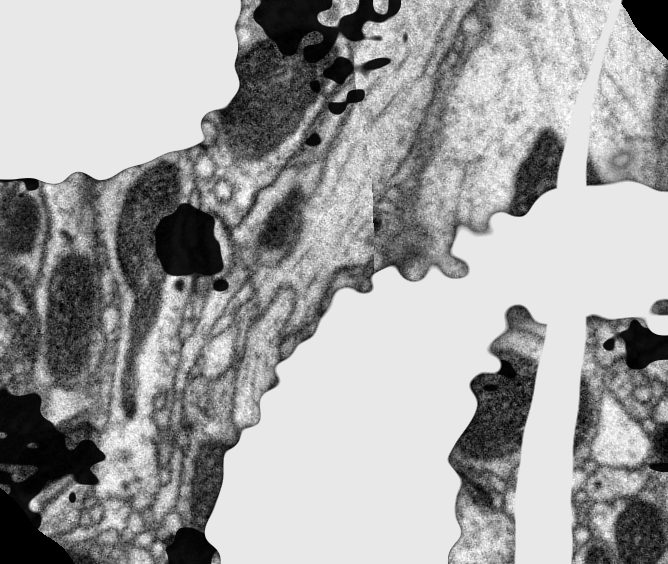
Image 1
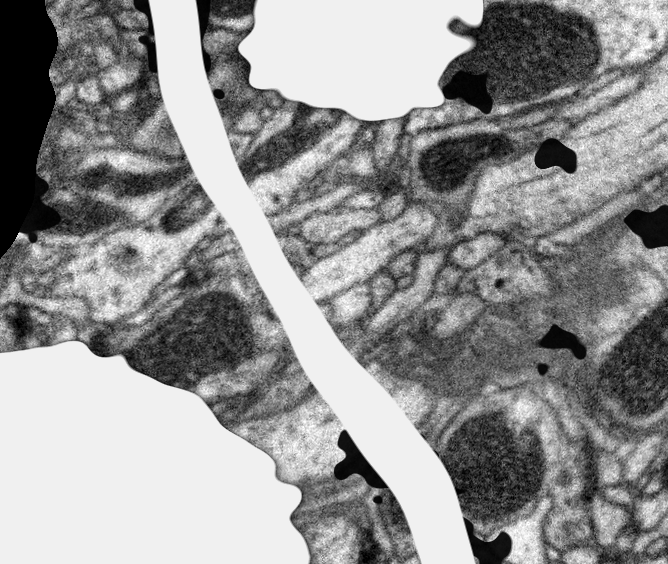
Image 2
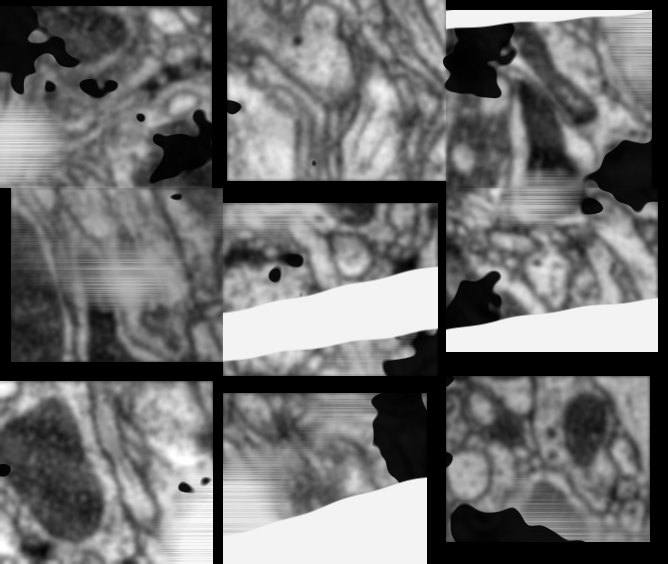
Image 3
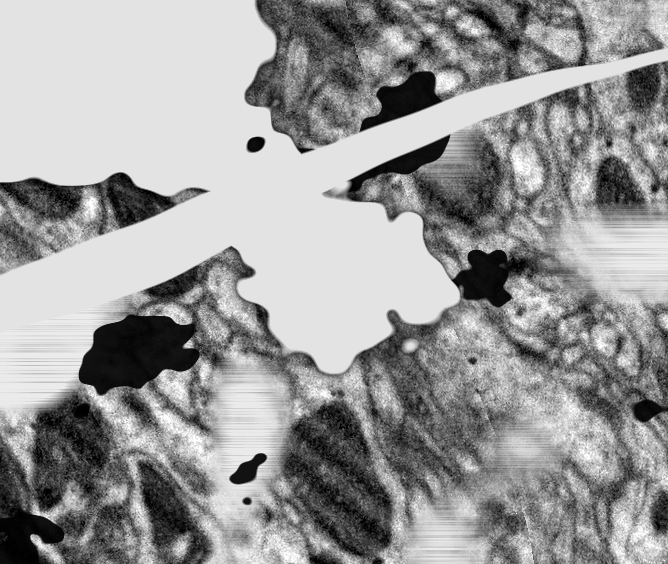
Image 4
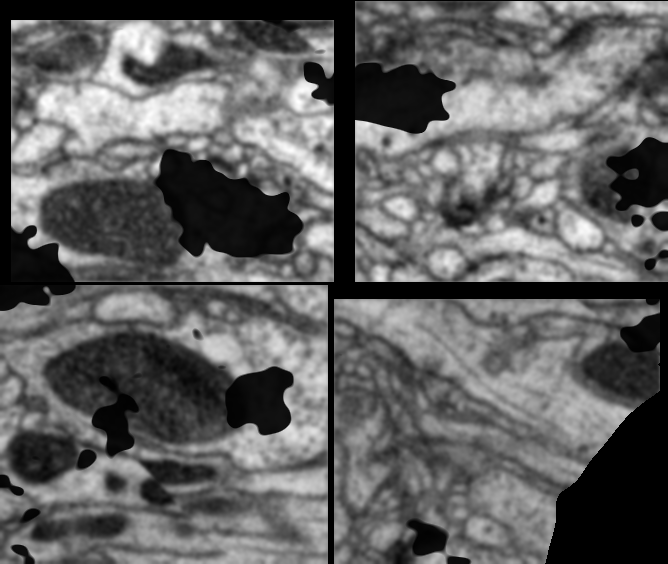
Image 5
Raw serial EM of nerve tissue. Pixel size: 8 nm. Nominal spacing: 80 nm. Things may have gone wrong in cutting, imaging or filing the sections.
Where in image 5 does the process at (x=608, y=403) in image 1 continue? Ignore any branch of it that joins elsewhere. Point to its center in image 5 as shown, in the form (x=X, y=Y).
(x=580, y=232)

